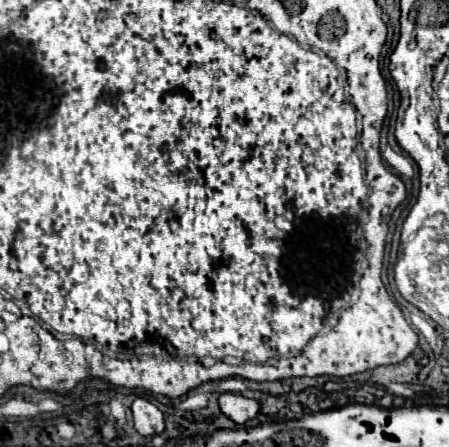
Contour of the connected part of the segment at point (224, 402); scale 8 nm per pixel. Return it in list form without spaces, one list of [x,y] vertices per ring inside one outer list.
[[[223,393],[219,397],[219,405],[221,411],[235,423],[245,423],[247,419],[253,419],[259,411],[259,403],[255,399],[247,399],[243,395],[233,395],[233,393]]]

